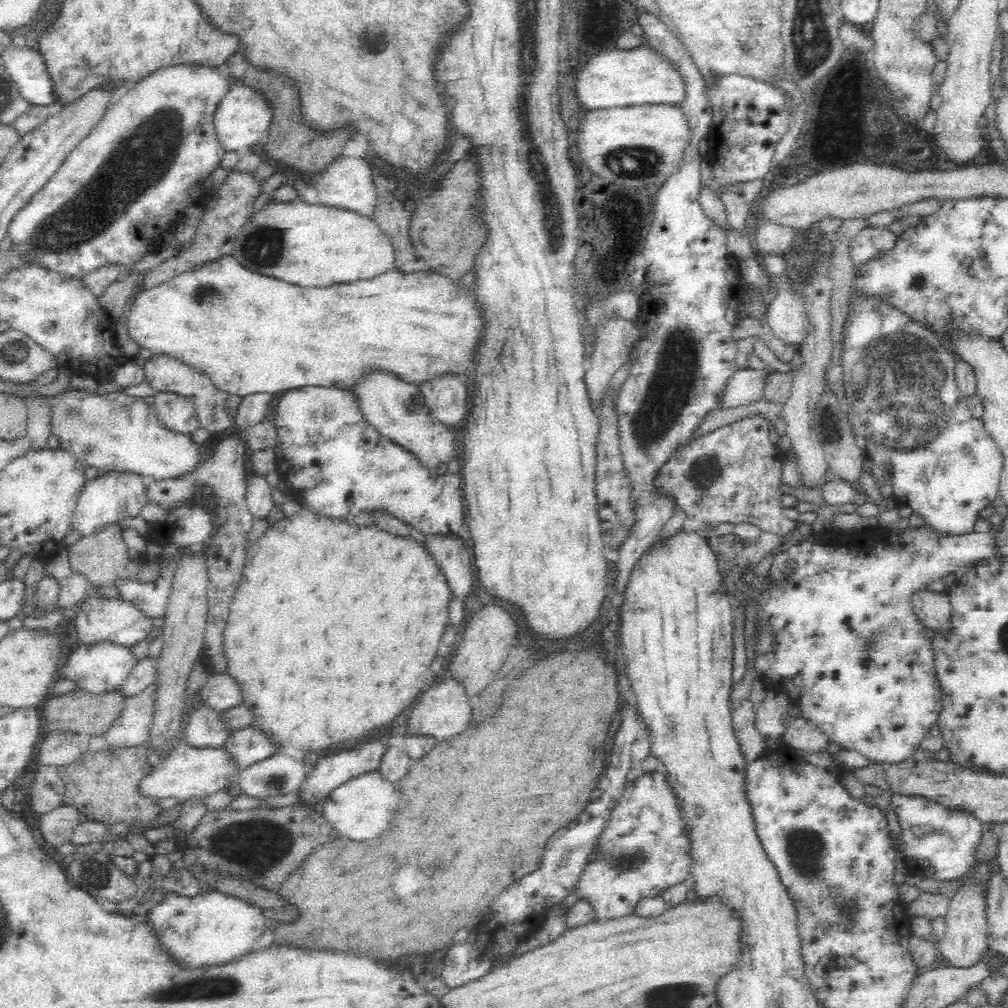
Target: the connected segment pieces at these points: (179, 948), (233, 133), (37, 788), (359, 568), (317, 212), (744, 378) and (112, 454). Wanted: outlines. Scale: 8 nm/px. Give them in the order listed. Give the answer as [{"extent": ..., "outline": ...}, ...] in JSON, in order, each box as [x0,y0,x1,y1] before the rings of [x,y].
[{"extent":[146,890,269,966],"outline":[[[218,890],[200,891],[193,897],[166,893],[162,903],[154,906],[146,918],[162,933],[162,943],[168,945],[180,961],[200,966],[222,964],[252,949],[256,938],[264,934],[269,924],[262,909]]]},{"extent":[216,82,274,152],"outline":[[[235,82],[216,110],[216,130],[227,151],[241,152],[258,143],[267,143],[274,122],[274,105],[264,89],[248,83]]]},{"extent":[30,765,65,814],"outline":[[[40,765],[30,798],[34,810],[40,814],[48,812],[61,805],[64,797],[65,785],[60,779],[57,767]]]},{"extent":[224,504,454,752],"outline":[[[301,504],[298,512],[294,512],[290,518],[286,515],[280,518],[260,538],[253,540],[246,550],[246,564],[242,571],[242,580],[231,602],[228,626],[224,631],[225,650],[231,667],[228,674],[243,684],[245,704],[250,705],[257,715],[253,724],[274,731],[283,746],[294,746],[304,752],[311,752],[346,741],[356,742],[362,737],[375,734],[388,727],[412,700],[417,701],[430,684],[430,666],[436,658],[436,648],[442,634],[451,625],[448,614],[454,597],[444,571],[426,543],[416,540],[409,533],[392,533],[373,523],[353,523],[347,518],[320,513],[316,507]]]},{"extent":[231,197,396,286],"outline":[[[272,197],[262,208],[252,211],[234,238],[231,255],[243,265],[286,282],[304,286],[324,286],[332,282],[348,282],[358,278],[372,278],[394,268],[396,262],[394,246],[370,216],[326,204],[285,202]]]},{"extent":[724,365,774,407],"outline":[[[766,365],[762,370],[738,369],[729,380],[726,386],[726,396],[724,398],[724,407],[733,407],[738,405],[747,405],[763,396],[766,378],[774,370]]]},{"extent":[19,387,200,480],"outline":[[[67,387],[58,394],[42,394],[30,390],[19,397],[28,406],[30,402],[43,402],[49,414],[49,435],[58,440],[62,451],[71,453],[84,466],[94,466],[100,473],[136,474],[141,478],[152,476],[152,480],[174,478],[191,471],[199,462],[200,448],[190,435],[168,430],[159,421],[155,408],[144,397],[132,396],[124,390],[105,394],[86,392],[80,388]]]}]

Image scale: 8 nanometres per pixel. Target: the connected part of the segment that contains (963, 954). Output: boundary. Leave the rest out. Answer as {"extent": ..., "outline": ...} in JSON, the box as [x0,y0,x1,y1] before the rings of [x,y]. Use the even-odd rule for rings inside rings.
{"extent":[939,883,989,969],"outline":[[[965,883],[950,898],[950,904],[944,917],[944,932],[939,939],[941,955],[948,966],[969,969],[982,962],[984,952],[989,949],[986,903],[975,888]]]}

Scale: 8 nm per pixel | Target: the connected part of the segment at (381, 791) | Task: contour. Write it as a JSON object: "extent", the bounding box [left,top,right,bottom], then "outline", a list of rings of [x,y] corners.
{"extent":[318,769,398,840],"outline":[[[379,769],[358,774],[347,782],[328,792],[318,805],[323,819],[332,828],[336,837],[344,840],[368,840],[378,836],[392,820],[398,808],[398,794],[394,784],[389,782]]]}

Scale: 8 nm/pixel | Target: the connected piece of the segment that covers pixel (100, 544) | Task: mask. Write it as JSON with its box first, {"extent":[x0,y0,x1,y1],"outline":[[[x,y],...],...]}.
{"extent":[69,521,130,586],"outline":[[[119,521],[108,523],[98,532],[89,537],[80,537],[76,544],[70,546],[69,561],[72,570],[85,574],[92,586],[112,586],[113,580],[124,574],[126,564],[130,562],[130,555],[126,541],[124,541],[124,526]]]}

